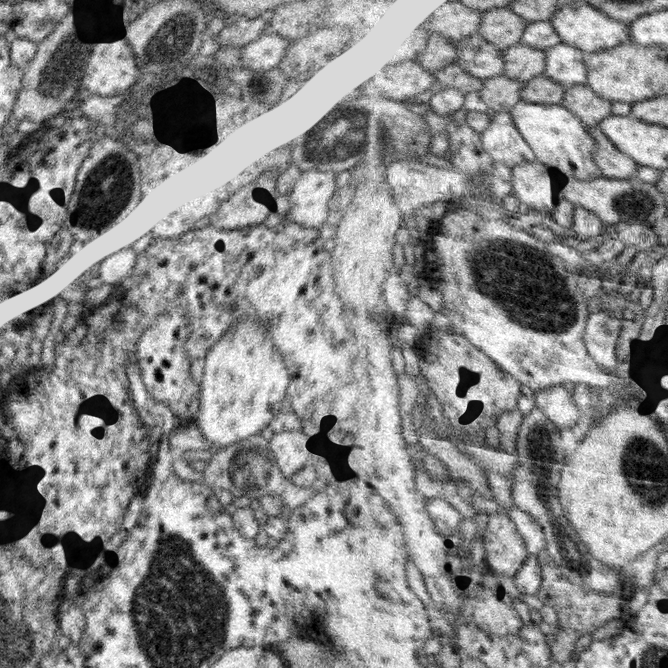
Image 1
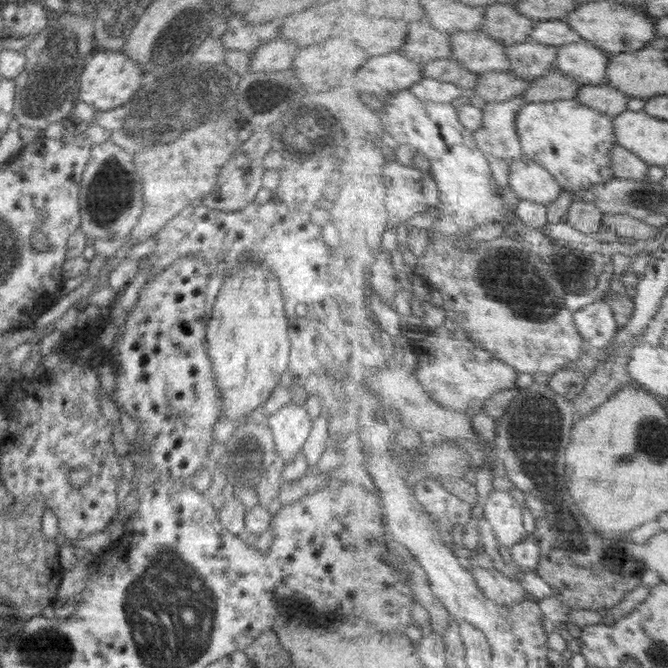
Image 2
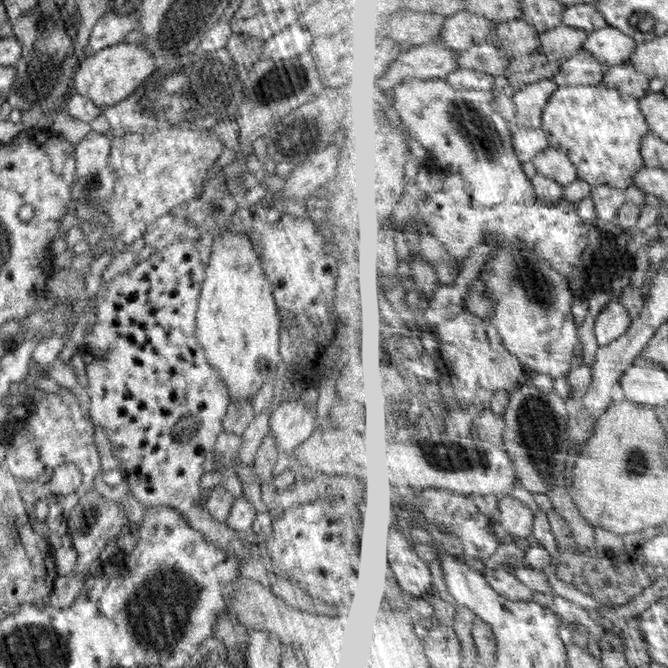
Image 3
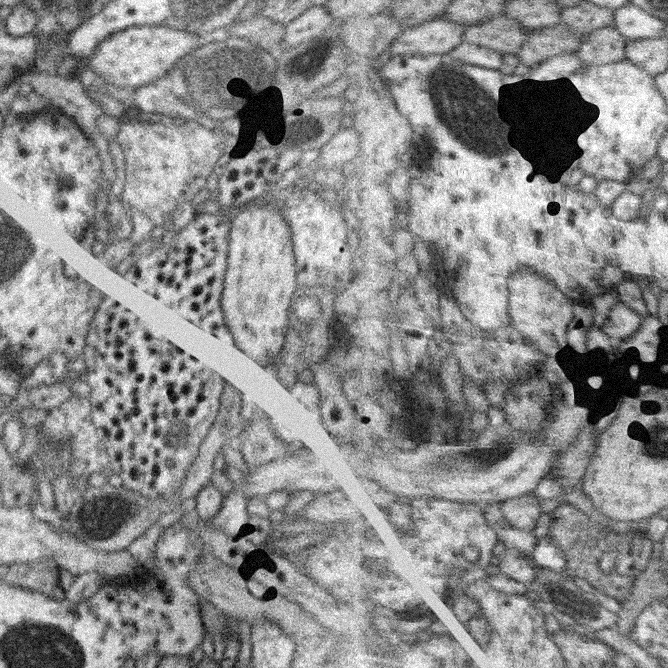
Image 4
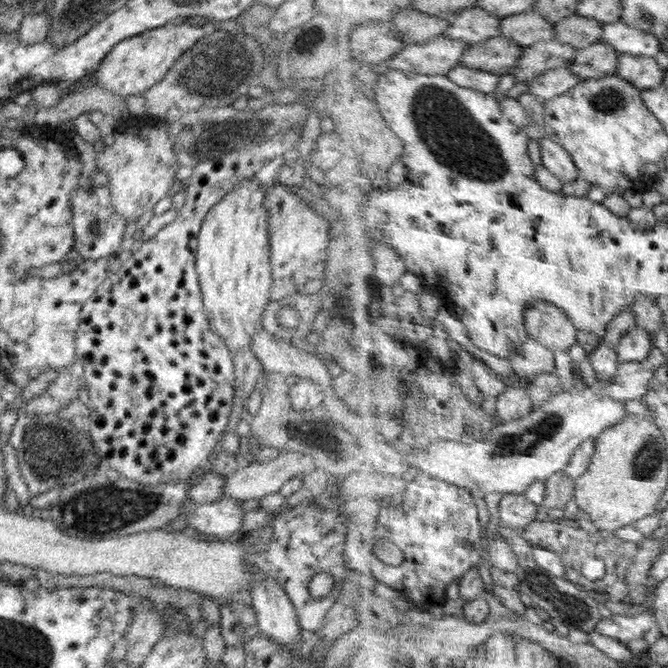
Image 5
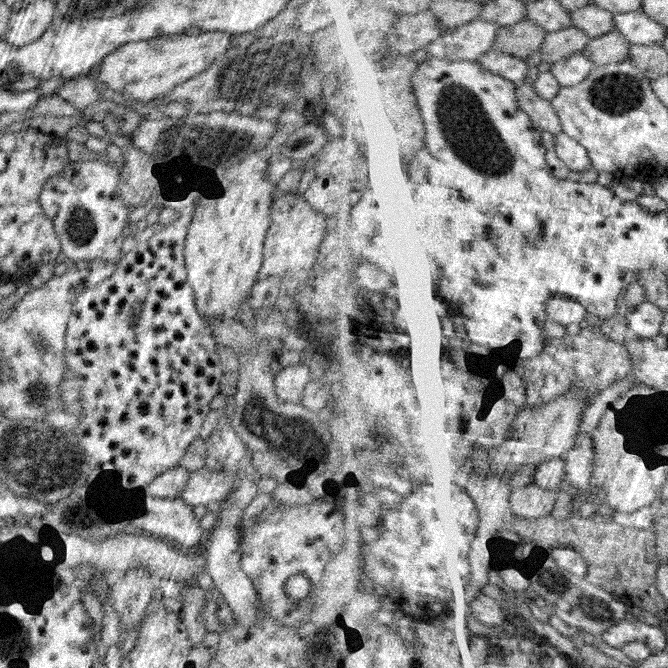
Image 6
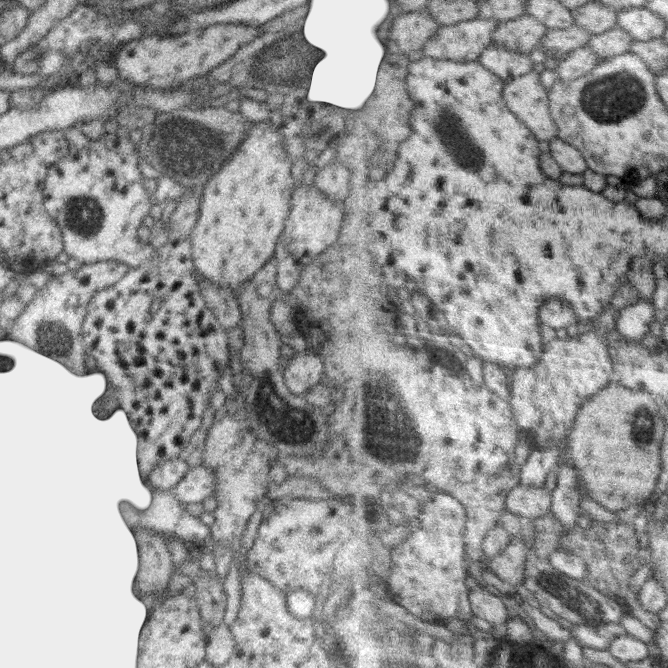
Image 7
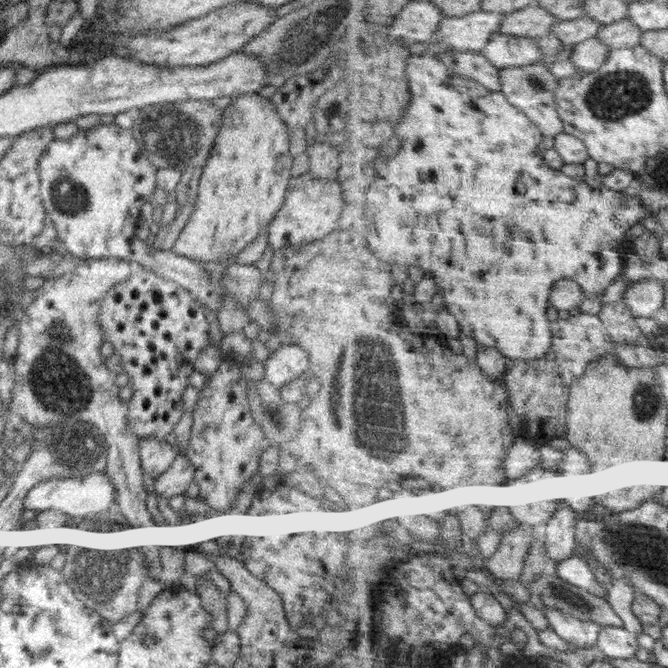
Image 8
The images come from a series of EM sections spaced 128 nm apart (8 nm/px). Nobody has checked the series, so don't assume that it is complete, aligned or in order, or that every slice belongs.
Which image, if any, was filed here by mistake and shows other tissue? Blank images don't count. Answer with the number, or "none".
none

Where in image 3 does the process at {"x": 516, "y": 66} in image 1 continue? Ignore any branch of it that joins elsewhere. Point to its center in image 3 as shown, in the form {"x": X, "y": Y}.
{"x": 564, "y": 43}

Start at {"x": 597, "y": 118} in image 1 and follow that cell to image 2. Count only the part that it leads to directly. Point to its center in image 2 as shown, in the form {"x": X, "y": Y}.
{"x": 606, "y": 98}

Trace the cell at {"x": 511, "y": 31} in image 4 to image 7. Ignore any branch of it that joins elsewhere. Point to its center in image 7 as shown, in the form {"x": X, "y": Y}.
{"x": 526, "y": 35}

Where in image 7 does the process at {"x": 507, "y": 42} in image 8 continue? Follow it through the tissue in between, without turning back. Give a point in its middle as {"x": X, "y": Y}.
{"x": 510, "y": 65}

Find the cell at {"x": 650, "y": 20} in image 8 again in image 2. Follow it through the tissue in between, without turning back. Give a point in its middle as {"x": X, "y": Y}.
{"x": 589, "y": 64}

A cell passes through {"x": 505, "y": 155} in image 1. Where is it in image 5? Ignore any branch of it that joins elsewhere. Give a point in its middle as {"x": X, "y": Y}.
{"x": 554, "y": 84}

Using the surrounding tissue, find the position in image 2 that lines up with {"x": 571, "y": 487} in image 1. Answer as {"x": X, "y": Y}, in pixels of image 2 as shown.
{"x": 571, "y": 464}

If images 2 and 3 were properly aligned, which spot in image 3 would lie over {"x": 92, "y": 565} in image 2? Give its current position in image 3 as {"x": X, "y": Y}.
{"x": 87, "y": 566}

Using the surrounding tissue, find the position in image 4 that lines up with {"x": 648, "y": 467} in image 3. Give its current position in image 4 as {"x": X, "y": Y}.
{"x": 662, "y": 457}

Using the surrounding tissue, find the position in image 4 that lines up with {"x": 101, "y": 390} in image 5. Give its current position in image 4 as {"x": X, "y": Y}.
{"x": 102, "y": 396}

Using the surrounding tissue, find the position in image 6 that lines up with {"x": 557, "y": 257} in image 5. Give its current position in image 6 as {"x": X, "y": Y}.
{"x": 560, "y": 245}

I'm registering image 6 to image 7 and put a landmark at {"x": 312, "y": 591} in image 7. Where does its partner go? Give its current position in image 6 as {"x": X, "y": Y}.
{"x": 301, "y": 594}

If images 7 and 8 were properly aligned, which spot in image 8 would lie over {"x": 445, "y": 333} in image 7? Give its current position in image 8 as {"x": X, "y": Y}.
{"x": 443, "y": 328}

